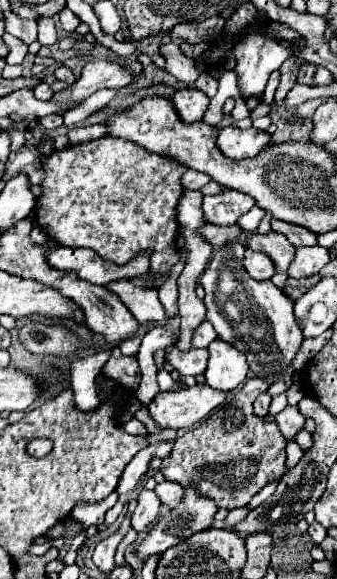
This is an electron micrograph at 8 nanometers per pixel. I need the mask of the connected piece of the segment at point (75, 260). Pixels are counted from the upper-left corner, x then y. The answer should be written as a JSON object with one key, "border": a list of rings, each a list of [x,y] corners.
{"border":[[[56,247],[48,255],[50,265],[60,271],[78,271],[78,275],[94,285],[106,285],[118,279],[132,279],[138,275],[148,273],[150,267],[150,251],[142,251],[136,255],[136,261],[126,265],[114,265],[102,259],[92,249],[70,249],[70,247]]]}

